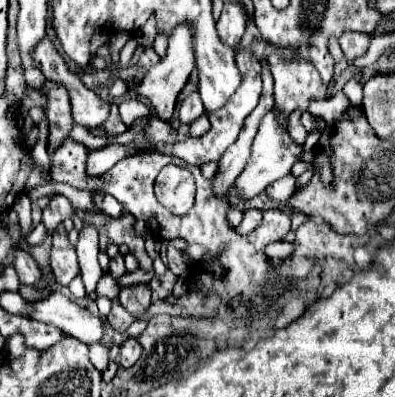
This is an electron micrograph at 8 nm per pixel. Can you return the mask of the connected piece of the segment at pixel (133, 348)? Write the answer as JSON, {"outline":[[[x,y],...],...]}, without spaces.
{"outline":[[[129,338],[127,342],[123,342],[121,344],[121,366],[123,368],[131,368],[139,360],[141,350],[143,348],[139,346],[139,342],[135,338]]]}

